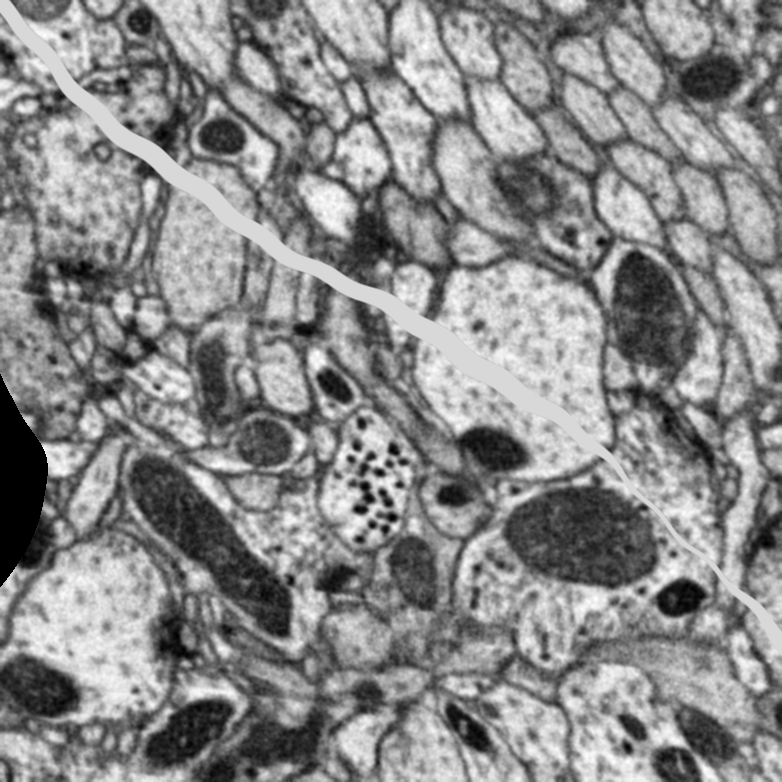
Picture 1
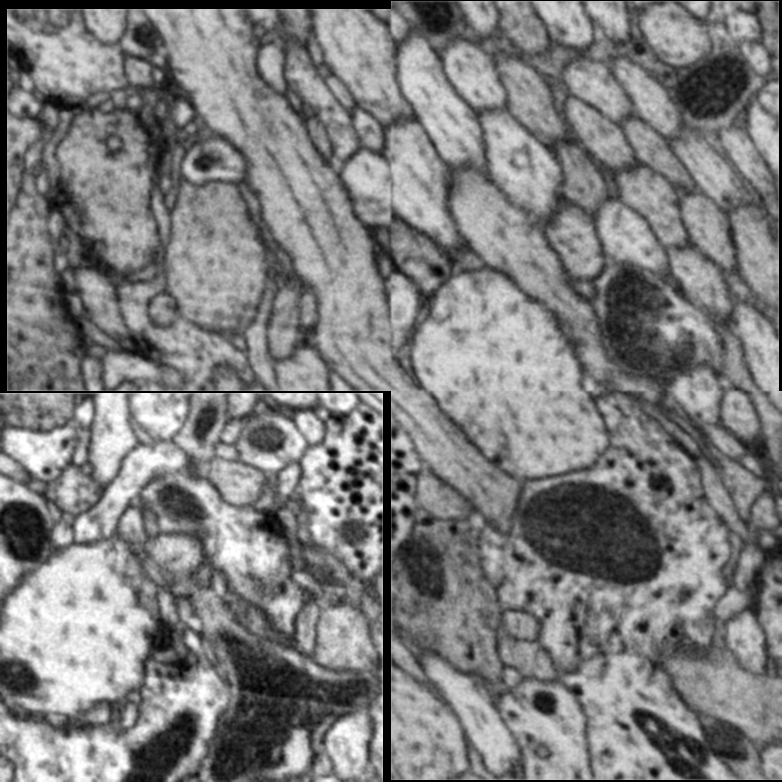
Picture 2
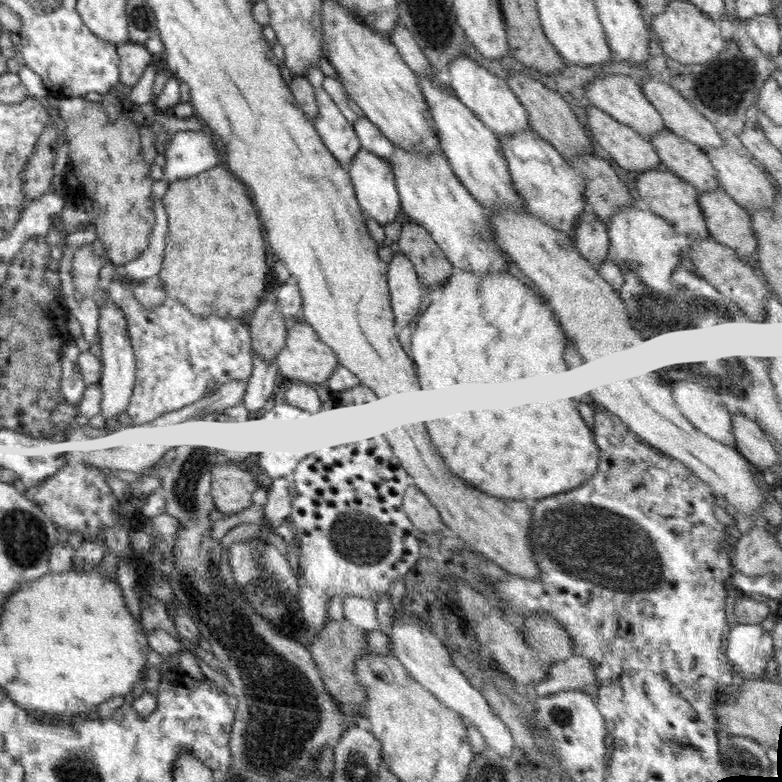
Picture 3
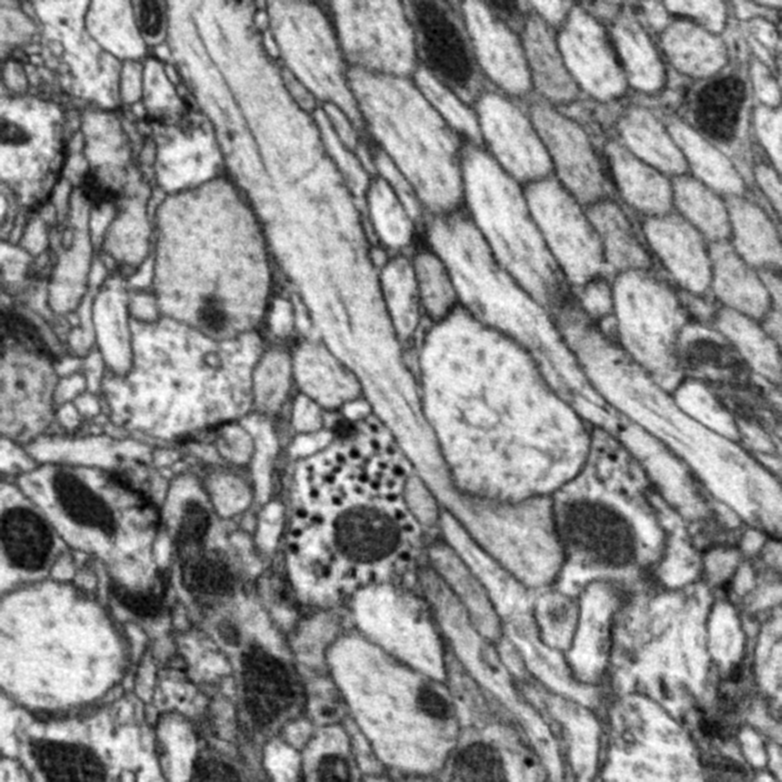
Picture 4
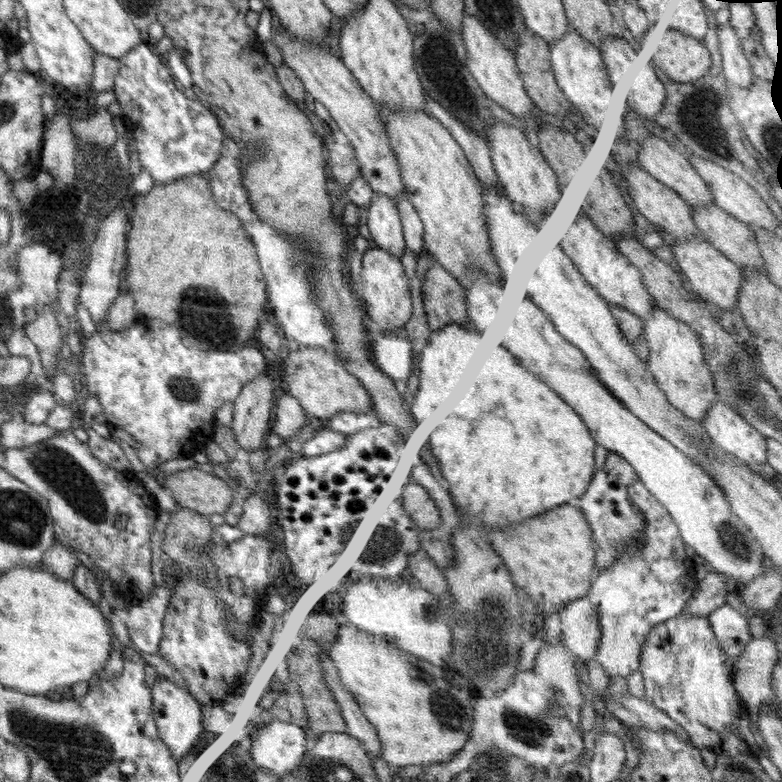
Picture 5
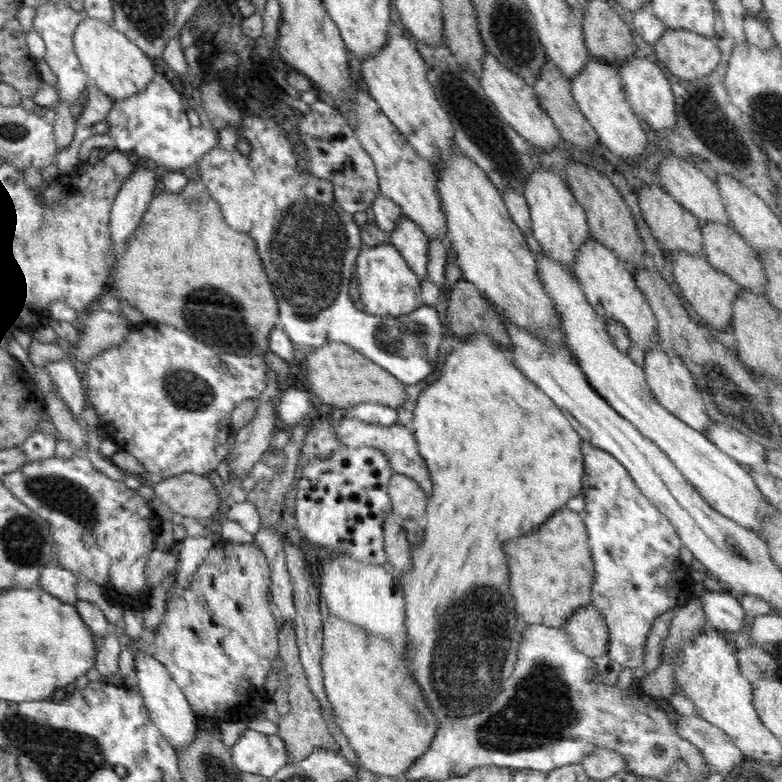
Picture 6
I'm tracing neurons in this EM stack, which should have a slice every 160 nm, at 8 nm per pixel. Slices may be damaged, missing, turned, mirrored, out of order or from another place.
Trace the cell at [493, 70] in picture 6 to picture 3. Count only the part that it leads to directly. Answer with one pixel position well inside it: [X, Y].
[478, 13]

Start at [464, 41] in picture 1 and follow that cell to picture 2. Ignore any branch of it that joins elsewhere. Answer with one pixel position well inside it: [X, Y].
[474, 76]

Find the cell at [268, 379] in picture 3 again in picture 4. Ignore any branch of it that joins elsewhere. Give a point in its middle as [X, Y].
[266, 462]

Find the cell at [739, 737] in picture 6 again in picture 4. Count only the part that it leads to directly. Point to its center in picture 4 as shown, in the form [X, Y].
[659, 645]

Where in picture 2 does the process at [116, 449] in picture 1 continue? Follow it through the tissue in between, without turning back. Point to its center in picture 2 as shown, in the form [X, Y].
[111, 438]

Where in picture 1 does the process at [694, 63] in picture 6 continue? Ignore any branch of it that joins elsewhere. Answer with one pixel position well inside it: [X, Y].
[681, 28]

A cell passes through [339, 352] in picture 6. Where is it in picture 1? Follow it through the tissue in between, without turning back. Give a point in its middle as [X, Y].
[279, 368]

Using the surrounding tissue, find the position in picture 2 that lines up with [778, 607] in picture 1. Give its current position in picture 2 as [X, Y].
[775, 608]

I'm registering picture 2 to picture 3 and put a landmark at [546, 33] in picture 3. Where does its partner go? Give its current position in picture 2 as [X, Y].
[545, 38]

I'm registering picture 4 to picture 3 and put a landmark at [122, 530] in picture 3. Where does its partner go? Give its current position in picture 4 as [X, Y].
[125, 529]

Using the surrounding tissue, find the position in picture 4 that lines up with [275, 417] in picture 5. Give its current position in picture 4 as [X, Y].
[286, 413]

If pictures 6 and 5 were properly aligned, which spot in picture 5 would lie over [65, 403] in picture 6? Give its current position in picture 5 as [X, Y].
[54, 392]

